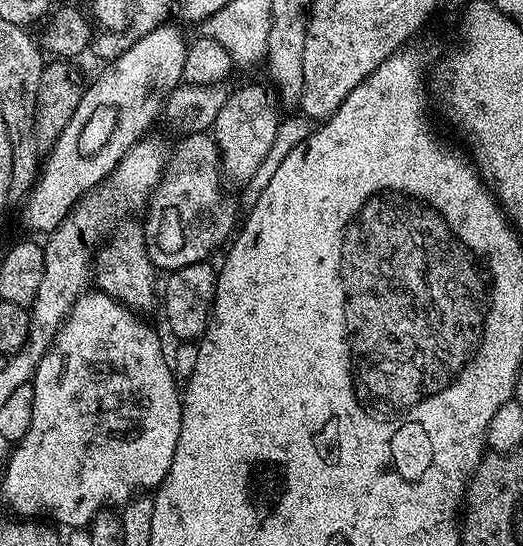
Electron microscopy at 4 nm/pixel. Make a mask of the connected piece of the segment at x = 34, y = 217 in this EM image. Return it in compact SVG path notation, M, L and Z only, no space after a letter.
M173 22L159 25L141 37L124 54L106 67L105 73L81 94L71 122L48 149L28 200L20 205L21 220L33 232L54 232L82 196L117 169L118 162L137 145L153 122L162 115L165 100L183 80L187 47Z

